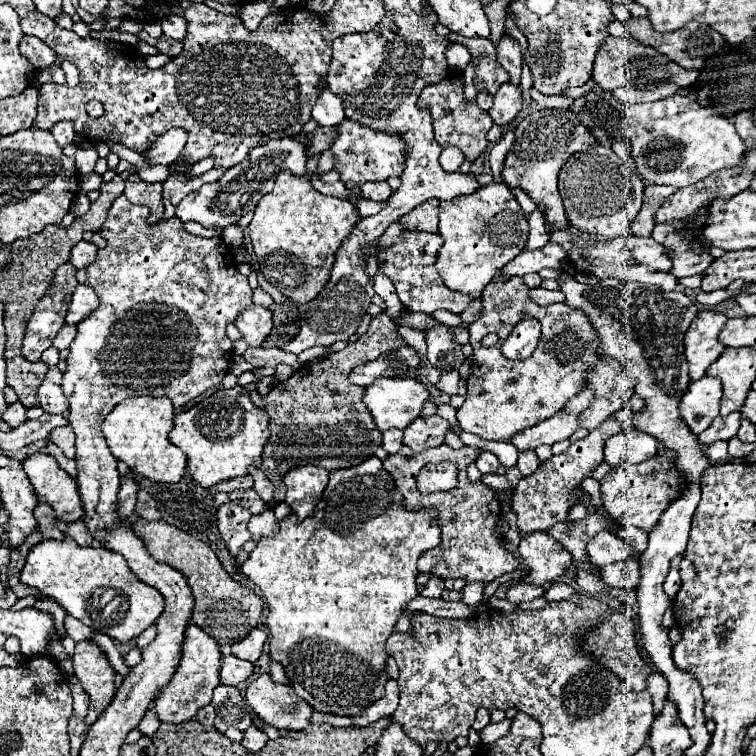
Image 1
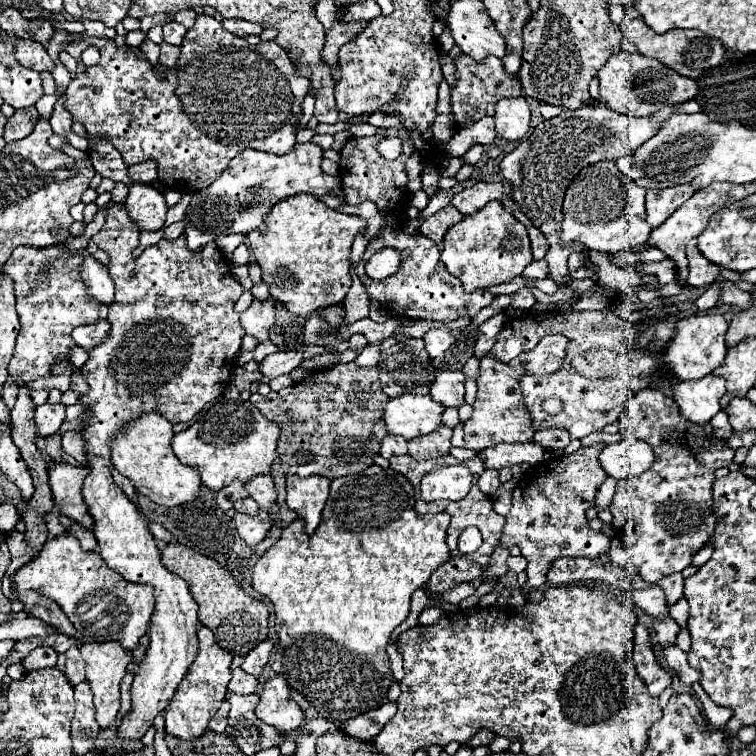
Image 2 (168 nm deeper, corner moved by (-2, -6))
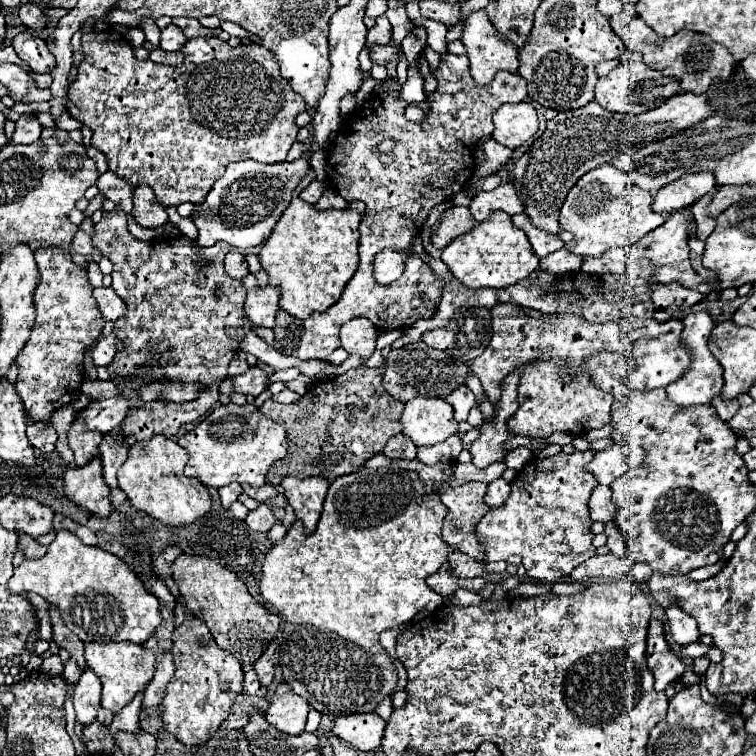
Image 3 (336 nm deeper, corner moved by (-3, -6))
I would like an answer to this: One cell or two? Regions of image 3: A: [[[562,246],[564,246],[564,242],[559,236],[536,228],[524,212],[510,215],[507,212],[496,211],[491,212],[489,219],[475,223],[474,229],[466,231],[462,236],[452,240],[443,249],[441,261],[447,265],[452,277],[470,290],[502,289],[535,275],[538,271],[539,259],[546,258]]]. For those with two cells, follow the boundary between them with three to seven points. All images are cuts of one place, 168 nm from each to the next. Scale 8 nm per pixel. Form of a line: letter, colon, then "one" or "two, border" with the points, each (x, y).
A: two, border (512, 215), (511, 220), (525, 234), (532, 251), (539, 258)

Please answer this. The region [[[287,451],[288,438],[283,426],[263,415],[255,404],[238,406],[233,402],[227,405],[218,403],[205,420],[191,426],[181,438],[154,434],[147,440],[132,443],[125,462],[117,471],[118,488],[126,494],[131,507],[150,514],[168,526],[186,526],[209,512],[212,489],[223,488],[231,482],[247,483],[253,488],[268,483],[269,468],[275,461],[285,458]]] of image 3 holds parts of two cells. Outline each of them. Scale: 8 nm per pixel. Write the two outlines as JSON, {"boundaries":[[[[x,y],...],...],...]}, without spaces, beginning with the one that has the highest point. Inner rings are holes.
{"boundaries":[[[[218,403],[213,411],[197,426],[176,439],[188,454],[184,473],[197,478],[208,489],[219,489],[239,482],[259,488],[268,483],[269,468],[275,461],[287,456],[288,438],[281,424],[263,415],[255,404],[238,406]]],[[[154,434],[128,447],[125,462],[117,471],[118,488],[126,494],[131,507],[150,514],[168,526],[189,525],[209,512],[212,499],[210,489],[197,478],[184,473],[187,461],[188,454],[176,439]]]]}

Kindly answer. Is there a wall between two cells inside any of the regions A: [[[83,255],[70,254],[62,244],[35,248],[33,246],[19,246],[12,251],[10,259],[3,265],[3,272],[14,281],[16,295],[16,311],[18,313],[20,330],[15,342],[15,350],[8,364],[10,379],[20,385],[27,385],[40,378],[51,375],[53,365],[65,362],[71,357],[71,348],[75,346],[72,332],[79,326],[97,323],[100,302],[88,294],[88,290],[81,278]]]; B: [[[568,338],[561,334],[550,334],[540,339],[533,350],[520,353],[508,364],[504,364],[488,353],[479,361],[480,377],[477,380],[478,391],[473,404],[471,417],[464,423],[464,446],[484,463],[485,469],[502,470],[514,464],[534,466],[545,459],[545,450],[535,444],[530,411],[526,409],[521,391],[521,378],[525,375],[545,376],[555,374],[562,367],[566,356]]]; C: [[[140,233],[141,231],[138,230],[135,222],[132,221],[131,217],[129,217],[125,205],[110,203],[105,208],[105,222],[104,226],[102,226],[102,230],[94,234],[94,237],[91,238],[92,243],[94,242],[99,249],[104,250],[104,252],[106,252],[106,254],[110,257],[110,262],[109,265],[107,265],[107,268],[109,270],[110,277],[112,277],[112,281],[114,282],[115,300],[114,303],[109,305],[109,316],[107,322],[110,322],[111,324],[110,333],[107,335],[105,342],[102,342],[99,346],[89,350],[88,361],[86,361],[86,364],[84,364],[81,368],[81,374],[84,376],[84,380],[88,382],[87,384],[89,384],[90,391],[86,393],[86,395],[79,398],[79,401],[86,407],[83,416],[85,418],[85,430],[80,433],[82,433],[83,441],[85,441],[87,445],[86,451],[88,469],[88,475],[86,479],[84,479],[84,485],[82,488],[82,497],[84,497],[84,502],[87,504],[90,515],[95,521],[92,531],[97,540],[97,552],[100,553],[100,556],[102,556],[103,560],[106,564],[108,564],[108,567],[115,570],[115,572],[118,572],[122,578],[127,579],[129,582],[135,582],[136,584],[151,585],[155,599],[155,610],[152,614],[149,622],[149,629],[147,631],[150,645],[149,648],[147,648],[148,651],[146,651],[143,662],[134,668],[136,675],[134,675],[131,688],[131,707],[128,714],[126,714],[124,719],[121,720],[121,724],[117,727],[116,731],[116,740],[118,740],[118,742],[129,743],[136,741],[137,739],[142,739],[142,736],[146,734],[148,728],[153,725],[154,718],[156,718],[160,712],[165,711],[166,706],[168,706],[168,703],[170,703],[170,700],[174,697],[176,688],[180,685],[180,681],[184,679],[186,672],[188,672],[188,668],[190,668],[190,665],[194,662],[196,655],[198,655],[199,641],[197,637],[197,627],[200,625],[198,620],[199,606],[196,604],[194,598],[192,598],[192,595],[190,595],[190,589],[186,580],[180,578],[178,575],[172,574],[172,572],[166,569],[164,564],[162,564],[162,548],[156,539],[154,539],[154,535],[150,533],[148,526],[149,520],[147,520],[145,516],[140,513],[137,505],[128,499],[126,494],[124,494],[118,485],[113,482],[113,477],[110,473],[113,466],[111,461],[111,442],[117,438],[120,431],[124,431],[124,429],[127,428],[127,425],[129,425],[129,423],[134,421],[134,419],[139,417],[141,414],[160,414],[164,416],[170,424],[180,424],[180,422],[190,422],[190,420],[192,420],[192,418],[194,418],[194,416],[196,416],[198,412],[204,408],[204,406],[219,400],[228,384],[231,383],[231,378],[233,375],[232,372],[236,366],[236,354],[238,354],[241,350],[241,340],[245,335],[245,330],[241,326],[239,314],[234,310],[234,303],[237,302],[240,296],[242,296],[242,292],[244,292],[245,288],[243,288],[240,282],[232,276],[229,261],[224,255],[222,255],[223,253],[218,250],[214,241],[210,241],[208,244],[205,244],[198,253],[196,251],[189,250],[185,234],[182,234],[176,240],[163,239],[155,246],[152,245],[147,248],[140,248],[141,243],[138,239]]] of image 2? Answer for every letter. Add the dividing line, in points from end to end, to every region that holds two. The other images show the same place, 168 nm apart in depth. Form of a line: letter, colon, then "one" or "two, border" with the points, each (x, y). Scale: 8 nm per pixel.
A: one
B: two, border (532, 441), (501, 442), (486, 447), (477, 453)
C: one

